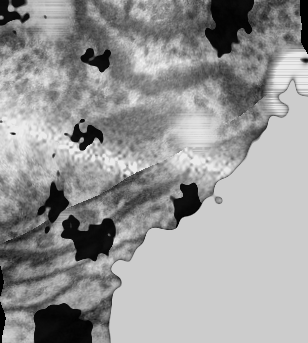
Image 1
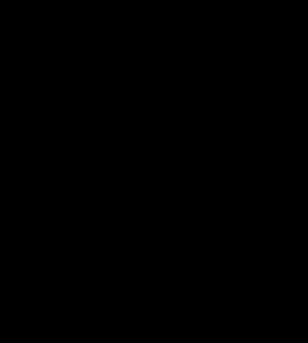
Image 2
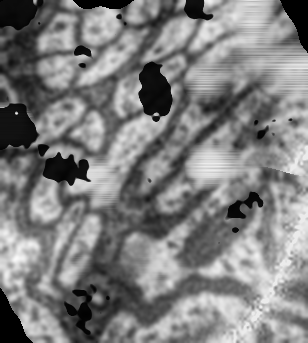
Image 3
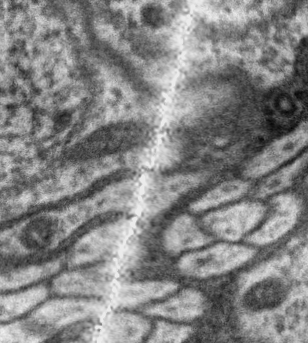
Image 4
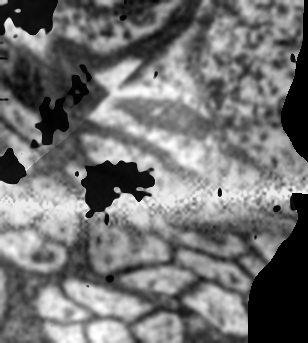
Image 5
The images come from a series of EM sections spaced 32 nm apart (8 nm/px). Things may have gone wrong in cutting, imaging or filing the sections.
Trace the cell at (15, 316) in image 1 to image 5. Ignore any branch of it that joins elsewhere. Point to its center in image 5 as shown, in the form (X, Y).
(227, 312)

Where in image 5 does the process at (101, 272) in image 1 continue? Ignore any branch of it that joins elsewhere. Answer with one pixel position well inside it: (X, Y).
(106, 248)

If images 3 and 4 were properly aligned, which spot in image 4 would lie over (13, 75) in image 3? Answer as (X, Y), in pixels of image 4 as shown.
(222, 318)

